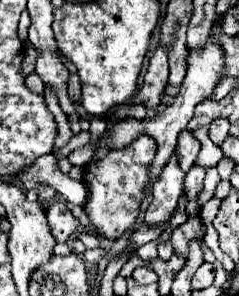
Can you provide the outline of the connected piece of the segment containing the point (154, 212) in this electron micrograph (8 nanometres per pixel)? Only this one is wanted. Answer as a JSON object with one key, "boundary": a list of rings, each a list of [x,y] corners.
{"boundary":[[[175,151],[171,159],[163,165],[163,171],[153,185],[153,201],[145,213],[143,223],[159,225],[171,217],[183,193],[183,179],[185,179],[185,171],[179,167],[179,157]]]}

